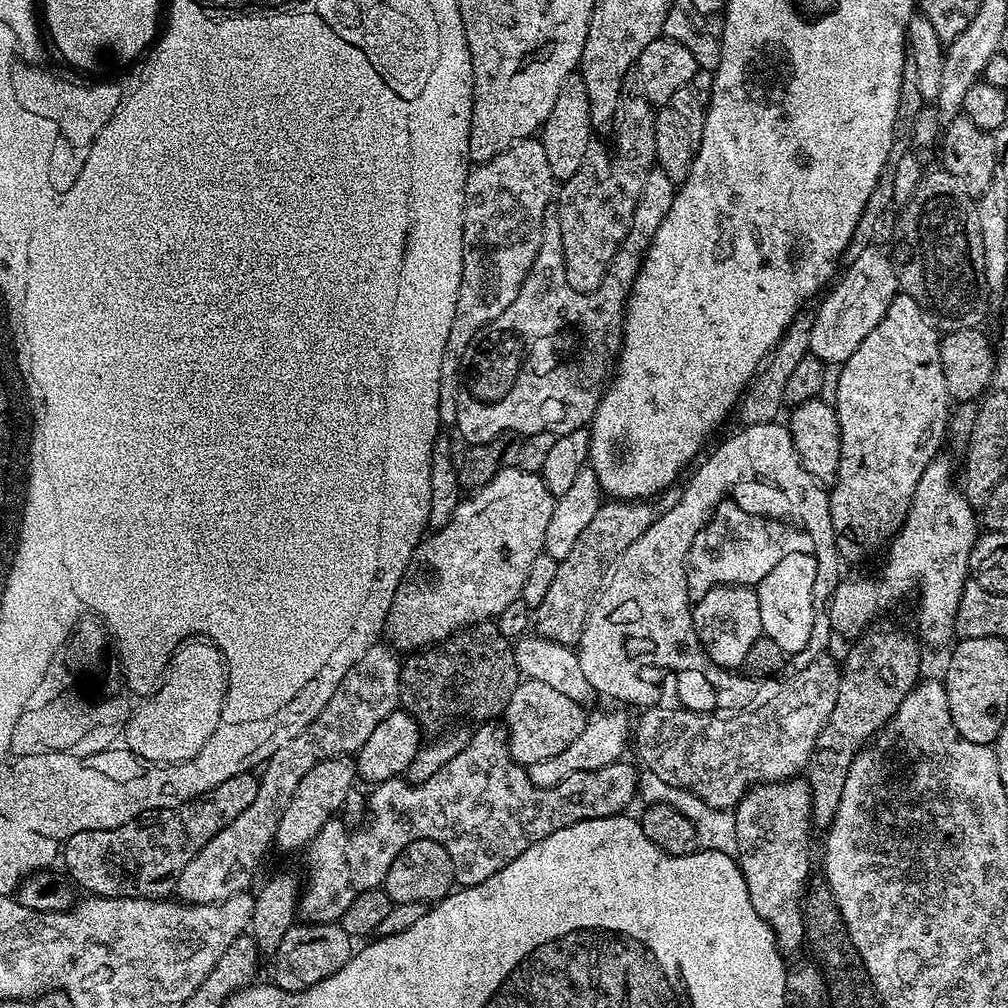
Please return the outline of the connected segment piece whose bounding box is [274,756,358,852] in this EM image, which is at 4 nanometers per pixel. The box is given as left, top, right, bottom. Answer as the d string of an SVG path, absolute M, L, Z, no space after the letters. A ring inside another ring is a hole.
M339 756L318 762L318 766L307 772L306 778L302 778L298 786L294 786L294 794L290 794L286 810L282 810L282 822L278 822L275 847L280 847L284 852L296 852L304 847L307 849L319 837L326 822L334 819L337 815L335 812L347 805L348 796L354 791L355 784L352 783L357 783L357 780L355 759Z

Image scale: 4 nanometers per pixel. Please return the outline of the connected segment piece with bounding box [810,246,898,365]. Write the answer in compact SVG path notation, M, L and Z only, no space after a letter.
M869 246L851 257L850 263L848 269L843 269L844 277L842 272L831 291L819 301L820 309L814 312L810 352L830 364L843 364L854 350L858 350L858 346L862 346L866 334L882 322L886 310L890 310L890 302L898 295L896 267L887 251L879 252L876 246Z

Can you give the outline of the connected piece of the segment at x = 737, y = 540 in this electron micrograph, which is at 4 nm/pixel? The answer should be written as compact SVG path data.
M733 502L717 503L708 525L697 531L694 542L690 546L690 554L686 554L686 586L688 599L698 601L708 590L716 585L749 585L756 586L772 566L777 564L787 553L802 552L814 554L814 540L803 528L783 519L767 519L740 510Z

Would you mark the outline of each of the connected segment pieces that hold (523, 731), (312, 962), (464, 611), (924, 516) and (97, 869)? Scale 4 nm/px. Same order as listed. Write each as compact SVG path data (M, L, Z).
M527 678L521 679L502 717L503 723L508 723L508 732L506 728L508 755L517 764L527 766L534 762L542 762L542 758L554 758L554 754L562 754L562 750L566 750L566 746L570 746L570 742L574 742L574 738L578 738L578 734L582 734L582 730L588 725L590 716L589 713L584 712L587 712L585 705L568 698L566 694L551 686L546 686L546 683Z
M297 922L290 930L286 930L286 938L277 946L274 959L276 969L273 970L271 979L279 988L287 992L301 992L311 984L322 982L330 978L346 962L350 962L354 951L354 938L346 934L346 930L338 922L331 924L309 924Z
M515 466L501 467L481 488L465 495L450 522L425 535L414 550L388 611L386 636L389 636L391 647L404 654L419 652L461 628L500 616L510 602L519 600L526 574L530 574L530 565L544 551L546 526L555 505L556 497L546 490L546 482L539 472L527 472Z
M944 454L937 455L918 480L908 517L890 541L892 549L880 576L852 576L849 580L847 577L841 579L834 590L828 602L833 629L837 633L863 633L879 612L886 611L895 600L902 599L915 584L919 584L920 609L916 612L919 639L925 645L951 641L956 626L958 598L962 596L970 576L968 559L976 545L977 535L977 509L968 505L968 499L957 485L956 488L952 485L951 462Z
M252 772L234 774L222 786L214 786L214 790L177 808L161 808L110 830L82 830L82 834L63 841L62 864L64 860L73 885L94 896L129 896L139 900L171 897L190 858L254 802L259 785Z

